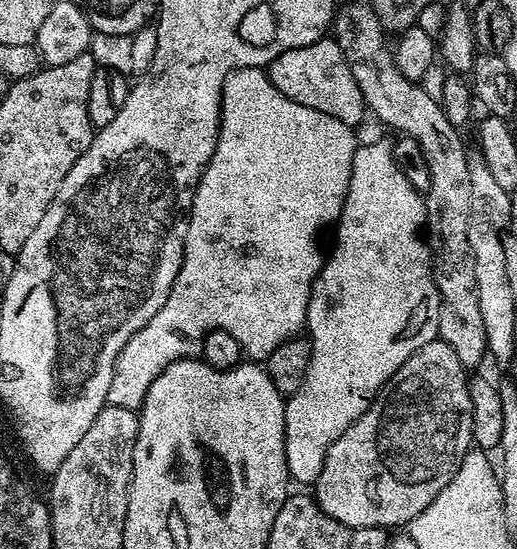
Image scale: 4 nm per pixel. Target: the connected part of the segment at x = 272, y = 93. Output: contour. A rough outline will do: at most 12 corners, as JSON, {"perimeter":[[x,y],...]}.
{"perimeter":[[263,68],[220,133],[162,310],[108,403],[226,330],[264,362],[308,323],[357,133]]}

